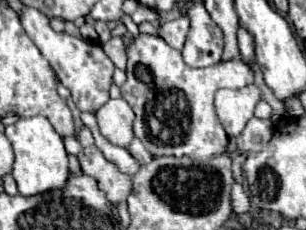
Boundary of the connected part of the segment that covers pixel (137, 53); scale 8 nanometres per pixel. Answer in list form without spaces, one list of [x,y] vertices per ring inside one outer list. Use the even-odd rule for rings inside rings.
[[[140,35],[138,39],[130,43],[126,75],[128,75],[128,81],[122,85],[122,97],[134,111],[134,135],[156,157],[160,155],[184,157],[186,155],[192,159],[210,159],[212,155],[220,155],[226,151],[228,137],[214,111],[214,93],[220,87],[244,87],[254,81],[254,73],[244,61],[240,63],[222,61],[210,67],[192,69],[182,61],[180,51],[172,49],[162,37],[154,37],[154,35]]]

